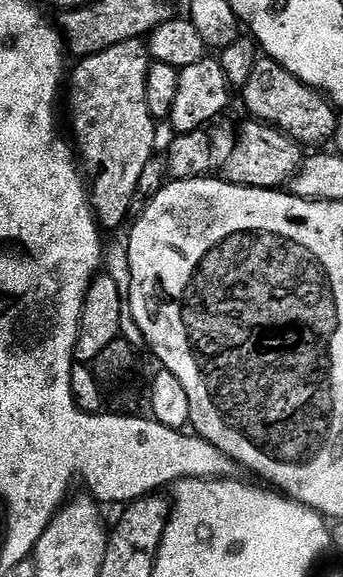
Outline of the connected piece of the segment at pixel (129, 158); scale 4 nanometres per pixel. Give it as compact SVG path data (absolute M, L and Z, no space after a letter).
M133 38L132 40L124 40L124 44L116 44L112 48L104 48L104 52L85 55L79 61L82 63L75 70L73 67L68 74L68 89L64 94L64 106L65 109L66 106L70 109L70 130L74 133L72 142L76 147L76 154L80 159L80 166L84 171L85 177L87 179L94 178L94 186L92 182L92 189L89 191L90 207L94 210L94 216L98 220L99 227L106 232L120 229L122 221L131 217L130 205L134 199L136 184L140 184L140 175L144 173L144 164L148 164L156 154L156 150L154 150L154 126L156 126L156 119L148 112L148 100L144 98L144 92L148 89L148 68L151 61L149 45L141 38Z

